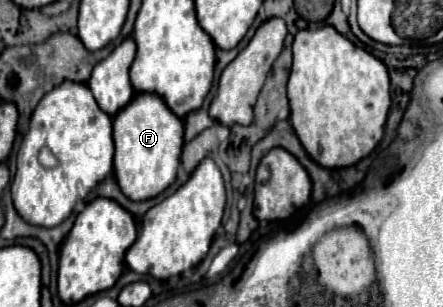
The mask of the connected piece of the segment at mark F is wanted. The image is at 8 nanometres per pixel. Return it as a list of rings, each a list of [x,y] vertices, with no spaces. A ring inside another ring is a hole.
[[[136,94],[134,100],[112,118],[114,122],[114,176],[130,200],[148,200],[164,192],[174,180],[180,166],[184,144],[184,124],[172,114],[156,94]]]

